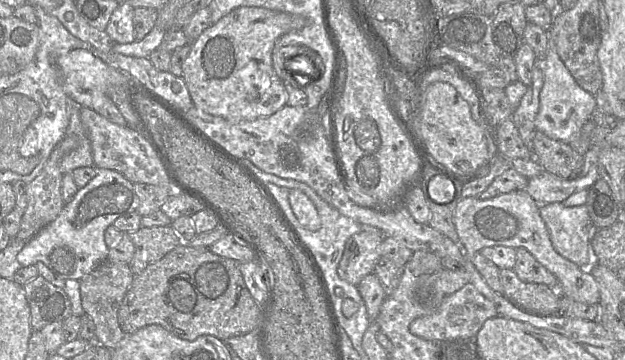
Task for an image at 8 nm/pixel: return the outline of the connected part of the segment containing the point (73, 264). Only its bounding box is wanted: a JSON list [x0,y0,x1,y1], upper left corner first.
[17,168,140,280]

